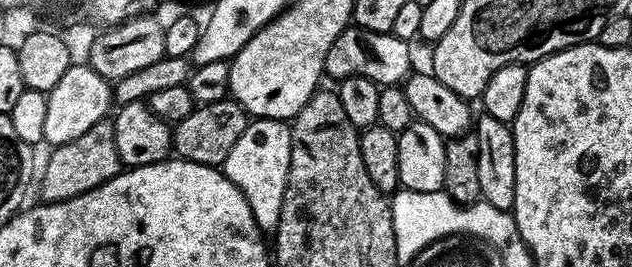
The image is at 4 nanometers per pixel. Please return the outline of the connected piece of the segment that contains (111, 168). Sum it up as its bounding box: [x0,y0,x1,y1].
[40,117,122,203]

